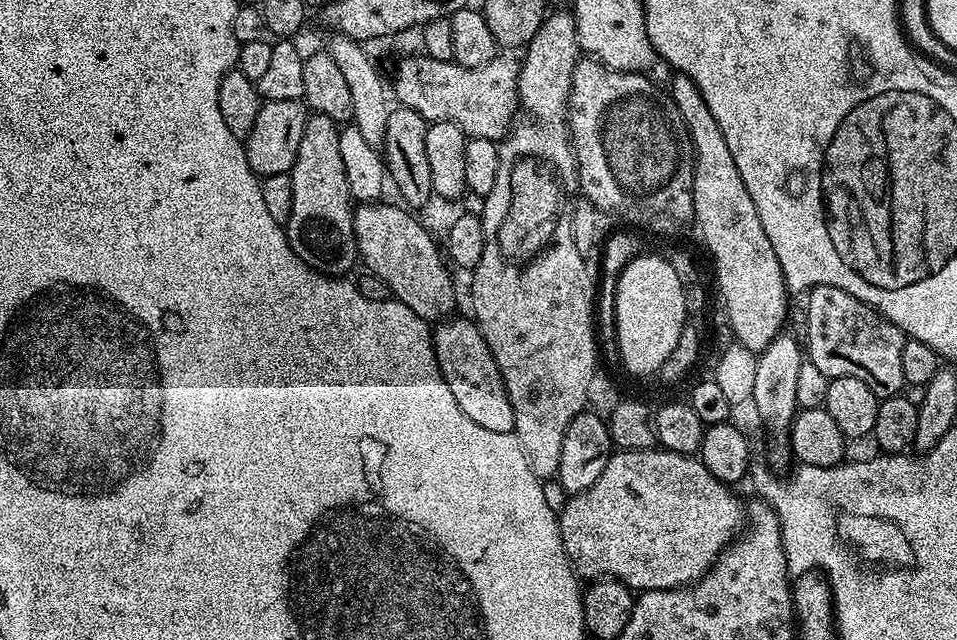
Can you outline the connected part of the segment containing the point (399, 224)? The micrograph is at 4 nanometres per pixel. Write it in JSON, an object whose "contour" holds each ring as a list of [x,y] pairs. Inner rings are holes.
{"contour":[[[364,202],[353,211],[359,259],[371,275],[382,278],[382,282],[390,286],[395,299],[410,306],[410,310],[423,320],[439,322],[451,317],[456,304],[456,288],[452,285],[449,265],[437,237],[428,232],[407,207],[384,203]]]}

